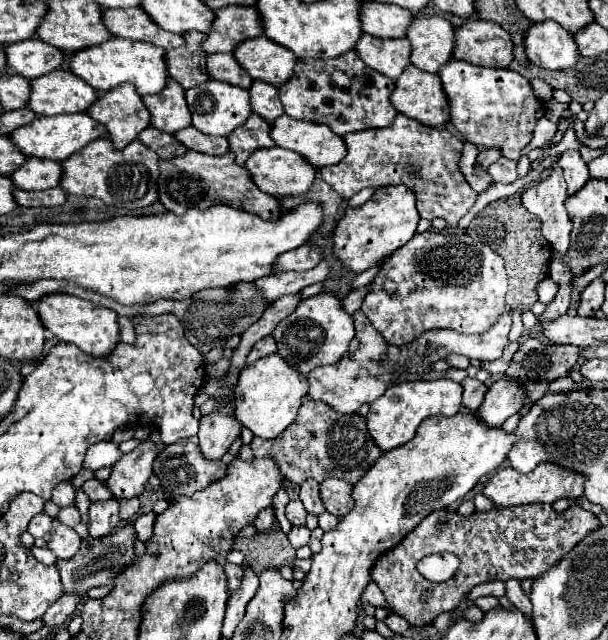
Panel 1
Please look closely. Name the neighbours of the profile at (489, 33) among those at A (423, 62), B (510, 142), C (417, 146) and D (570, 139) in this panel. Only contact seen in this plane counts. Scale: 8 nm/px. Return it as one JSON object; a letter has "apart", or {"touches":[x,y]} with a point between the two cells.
{"A":{"touches":[454,43]},"B":{"touches":[479,65]},"C":"apart","D":"apart"}

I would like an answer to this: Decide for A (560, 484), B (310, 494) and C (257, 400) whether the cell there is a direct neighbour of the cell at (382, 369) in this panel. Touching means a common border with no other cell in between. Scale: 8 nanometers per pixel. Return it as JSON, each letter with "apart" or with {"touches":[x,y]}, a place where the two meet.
{"A":"apart","B":"apart","C":{"touches":[308,386]}}

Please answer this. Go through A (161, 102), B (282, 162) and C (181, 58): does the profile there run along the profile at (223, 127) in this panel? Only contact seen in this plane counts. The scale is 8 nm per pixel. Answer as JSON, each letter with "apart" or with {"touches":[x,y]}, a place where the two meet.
{"A":{"touches":[188,107]},"B":"apart","C":{"touches":[198,85]}}

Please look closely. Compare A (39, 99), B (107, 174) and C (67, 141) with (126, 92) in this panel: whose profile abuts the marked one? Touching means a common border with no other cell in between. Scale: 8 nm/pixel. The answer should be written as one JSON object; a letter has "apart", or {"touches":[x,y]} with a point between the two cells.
{"A":{"touches":[92,103]},"B":{"touches":[116,147]},"C":{"touches":[98,122]}}

